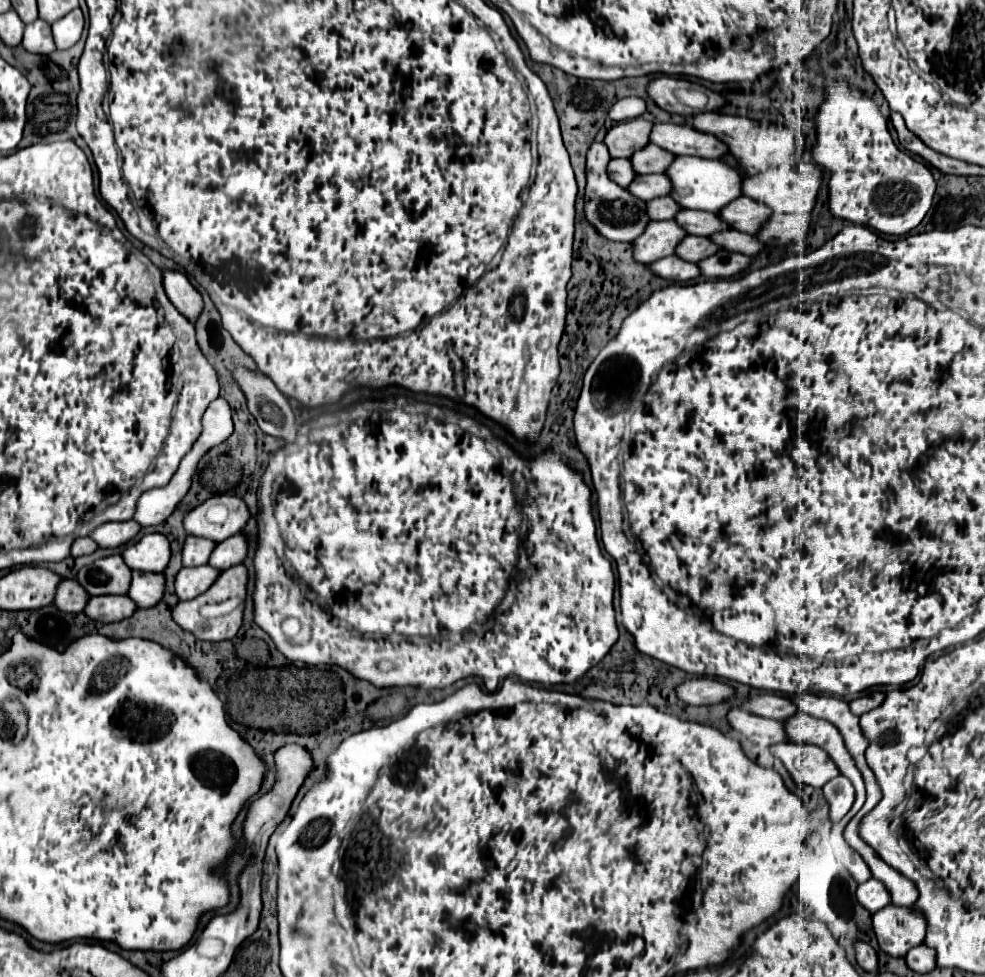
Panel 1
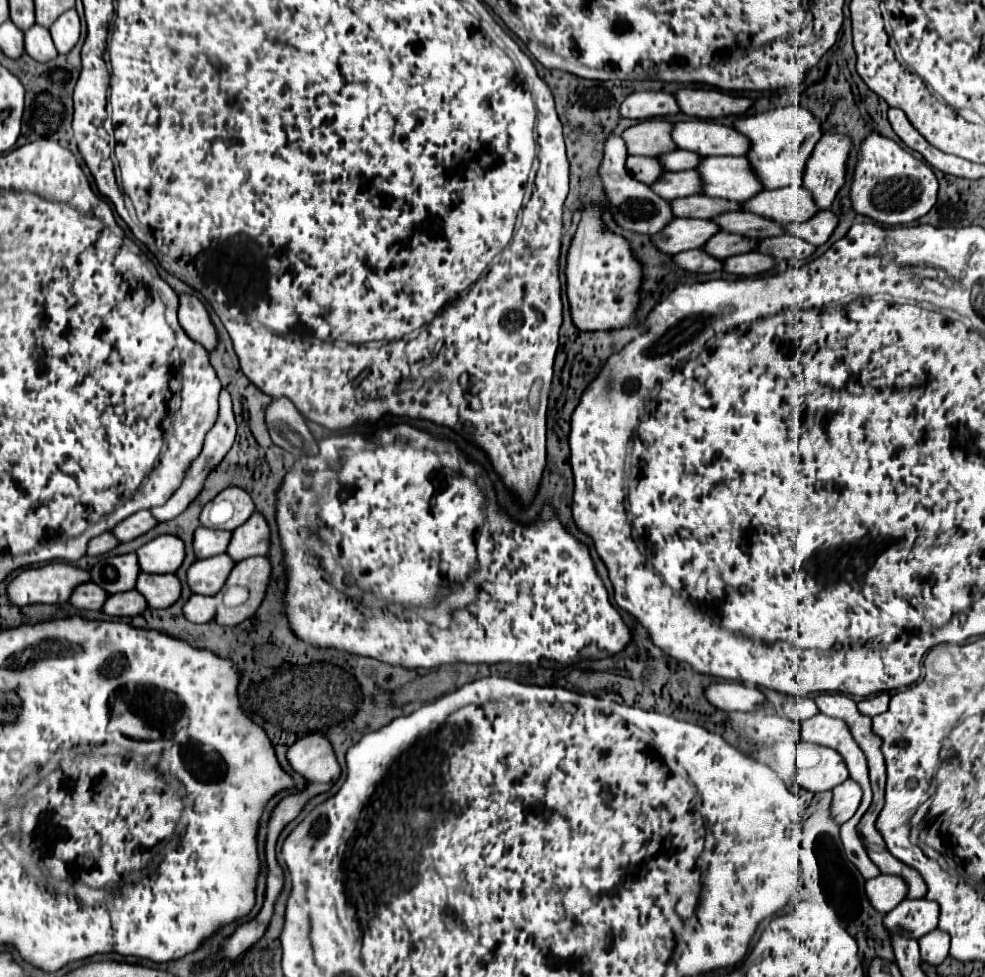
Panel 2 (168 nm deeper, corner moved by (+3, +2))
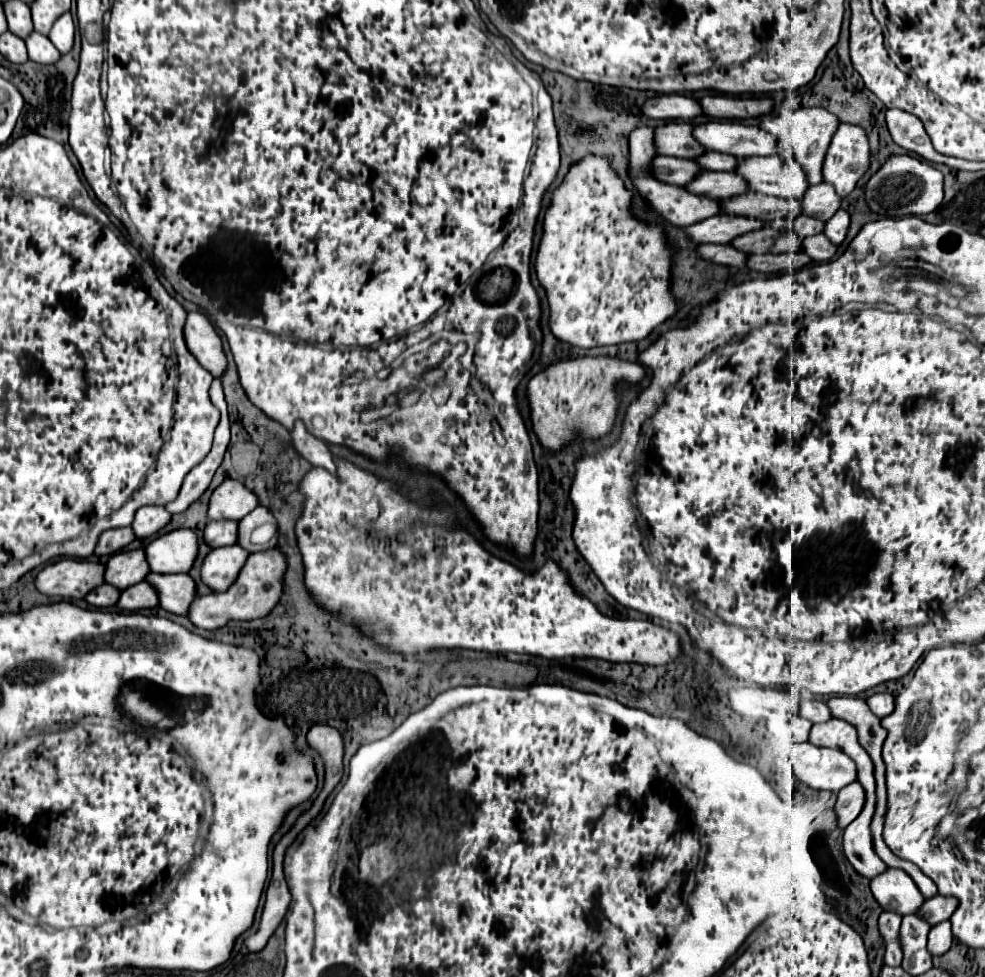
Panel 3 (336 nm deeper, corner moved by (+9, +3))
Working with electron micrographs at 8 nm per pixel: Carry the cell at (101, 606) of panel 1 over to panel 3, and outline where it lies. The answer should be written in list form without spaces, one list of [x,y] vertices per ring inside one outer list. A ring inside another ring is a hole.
[[[145,581],[121,591],[121,597],[117,601],[117,609],[121,611],[141,611],[141,609],[153,609],[157,607],[157,593],[153,587]]]

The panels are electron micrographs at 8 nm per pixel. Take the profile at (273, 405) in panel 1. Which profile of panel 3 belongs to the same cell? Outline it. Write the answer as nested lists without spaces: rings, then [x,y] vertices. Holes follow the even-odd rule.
[[[295,421],[295,425],[293,425],[293,429],[289,431],[289,435],[291,435],[291,441],[293,441],[295,451],[297,451],[301,457],[305,457],[305,459],[307,459],[311,465],[315,465],[315,467],[325,467],[329,473],[335,473],[333,455],[329,453],[327,445],[325,445],[321,439],[313,437],[313,435],[305,429],[305,425],[303,425],[301,421]]]

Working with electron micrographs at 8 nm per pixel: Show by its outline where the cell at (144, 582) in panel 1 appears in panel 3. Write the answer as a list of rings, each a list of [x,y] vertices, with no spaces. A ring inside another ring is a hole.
[[[149,573],[145,581],[157,591],[159,607],[163,607],[169,613],[185,615],[189,603],[195,597],[195,581],[187,573],[177,573],[177,575]]]

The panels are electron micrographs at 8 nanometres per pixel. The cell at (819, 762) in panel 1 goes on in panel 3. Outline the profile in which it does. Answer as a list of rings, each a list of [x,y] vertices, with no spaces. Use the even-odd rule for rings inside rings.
[[[797,743],[791,755],[791,767],[801,783],[811,789],[837,793],[857,779],[855,763],[839,749],[825,749],[811,743]]]

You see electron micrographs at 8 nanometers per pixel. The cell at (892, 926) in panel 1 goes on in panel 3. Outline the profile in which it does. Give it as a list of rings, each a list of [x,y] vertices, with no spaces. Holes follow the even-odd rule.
[[[935,895],[935,897],[927,899],[919,907],[917,917],[925,919],[929,925],[937,925],[937,923],[949,919],[949,915],[953,913],[953,907],[957,907],[957,901],[955,899],[947,899],[943,895]]]

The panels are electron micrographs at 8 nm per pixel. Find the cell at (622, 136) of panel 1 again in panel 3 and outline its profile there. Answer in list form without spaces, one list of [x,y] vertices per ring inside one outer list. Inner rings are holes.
[[[667,123],[667,125],[655,127],[653,145],[657,155],[693,159],[705,153],[705,149],[693,139],[689,123]]]

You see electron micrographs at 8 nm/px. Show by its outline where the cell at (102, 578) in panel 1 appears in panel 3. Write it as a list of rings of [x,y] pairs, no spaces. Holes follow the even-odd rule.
[[[143,549],[121,551],[109,557],[105,565],[105,583],[117,589],[127,589],[143,581],[147,573],[149,573],[149,565],[145,563]]]

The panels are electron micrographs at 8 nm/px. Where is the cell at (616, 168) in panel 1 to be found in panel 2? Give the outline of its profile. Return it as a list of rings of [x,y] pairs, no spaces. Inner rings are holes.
[[[629,156],[627,170],[633,172],[635,180],[643,184],[653,184],[665,172],[663,164],[659,164],[657,158],[647,158],[647,156]]]

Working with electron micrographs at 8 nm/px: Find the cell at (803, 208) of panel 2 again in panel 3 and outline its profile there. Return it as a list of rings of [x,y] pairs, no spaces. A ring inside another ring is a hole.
[[[819,183],[819,185],[807,187],[799,203],[801,203],[803,215],[825,221],[829,219],[829,215],[833,215],[839,209],[841,197],[833,191],[833,187],[829,187],[829,183]]]

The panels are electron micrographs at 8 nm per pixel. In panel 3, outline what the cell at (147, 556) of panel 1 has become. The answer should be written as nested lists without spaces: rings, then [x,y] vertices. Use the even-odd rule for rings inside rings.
[[[189,529],[165,533],[145,547],[145,557],[153,573],[187,573],[197,557],[197,535]]]

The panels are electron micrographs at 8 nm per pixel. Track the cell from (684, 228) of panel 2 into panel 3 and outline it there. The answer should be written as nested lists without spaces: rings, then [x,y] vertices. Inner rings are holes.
[[[713,215],[685,227],[685,235],[693,243],[731,243],[737,235],[765,227],[763,221],[731,215]]]

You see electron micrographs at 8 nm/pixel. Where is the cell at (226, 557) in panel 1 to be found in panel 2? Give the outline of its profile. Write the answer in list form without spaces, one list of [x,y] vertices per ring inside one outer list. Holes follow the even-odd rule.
[[[253,512],[253,516],[233,532],[227,554],[235,562],[241,562],[251,556],[265,556],[267,552],[269,552],[267,520],[263,518],[263,514]]]

